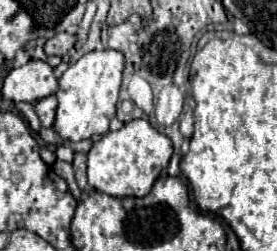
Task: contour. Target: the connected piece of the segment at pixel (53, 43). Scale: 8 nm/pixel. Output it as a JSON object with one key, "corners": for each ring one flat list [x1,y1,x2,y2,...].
{"corners":[[61,32,61,34,51,36,51,38,45,42,43,48,45,48,45,54,47,54,47,56,51,56,51,54,55,54,55,56,65,56,73,46,75,46,75,36,67,34,67,32]]}

